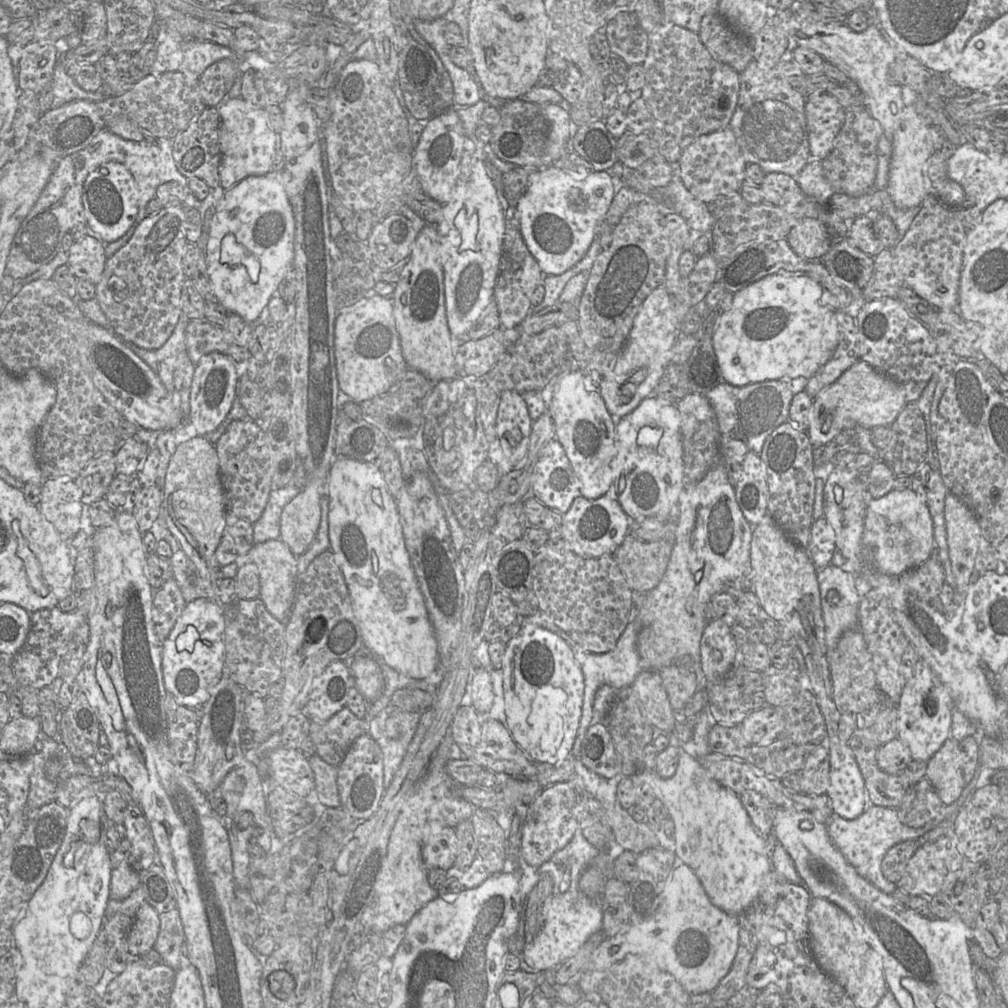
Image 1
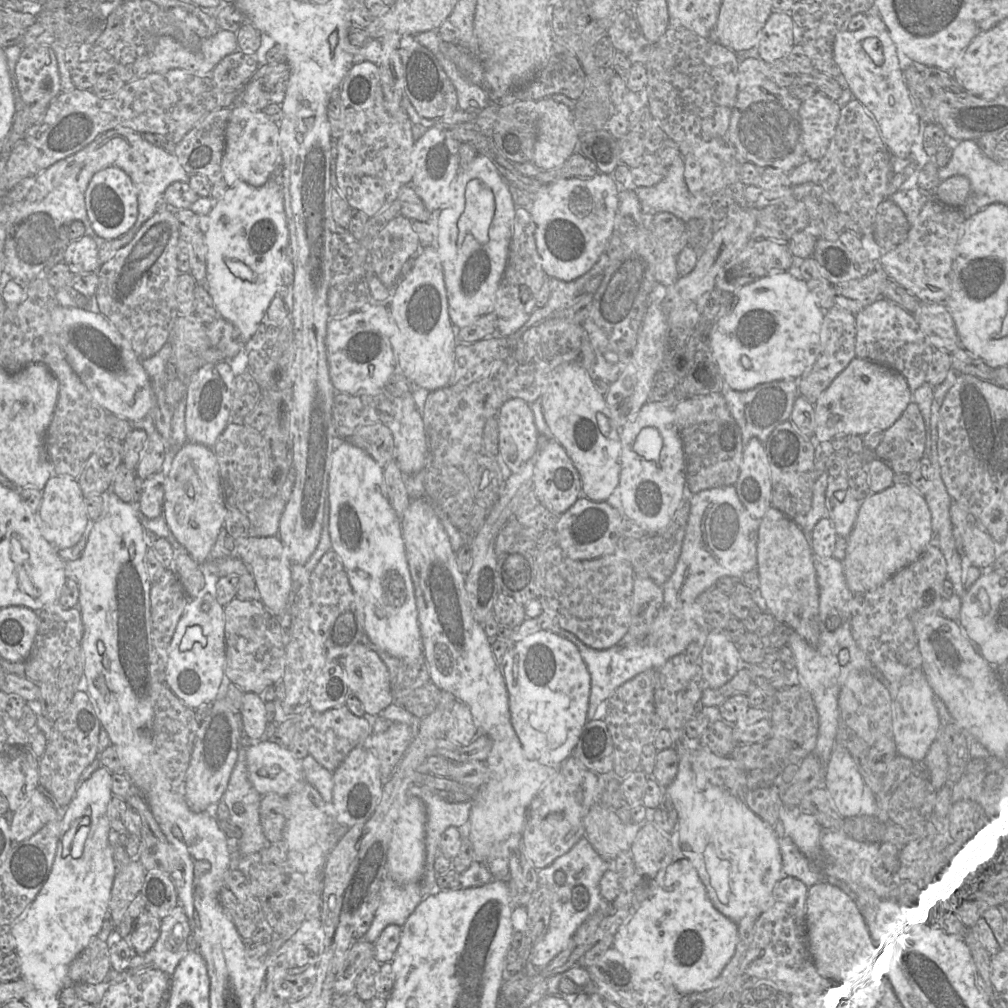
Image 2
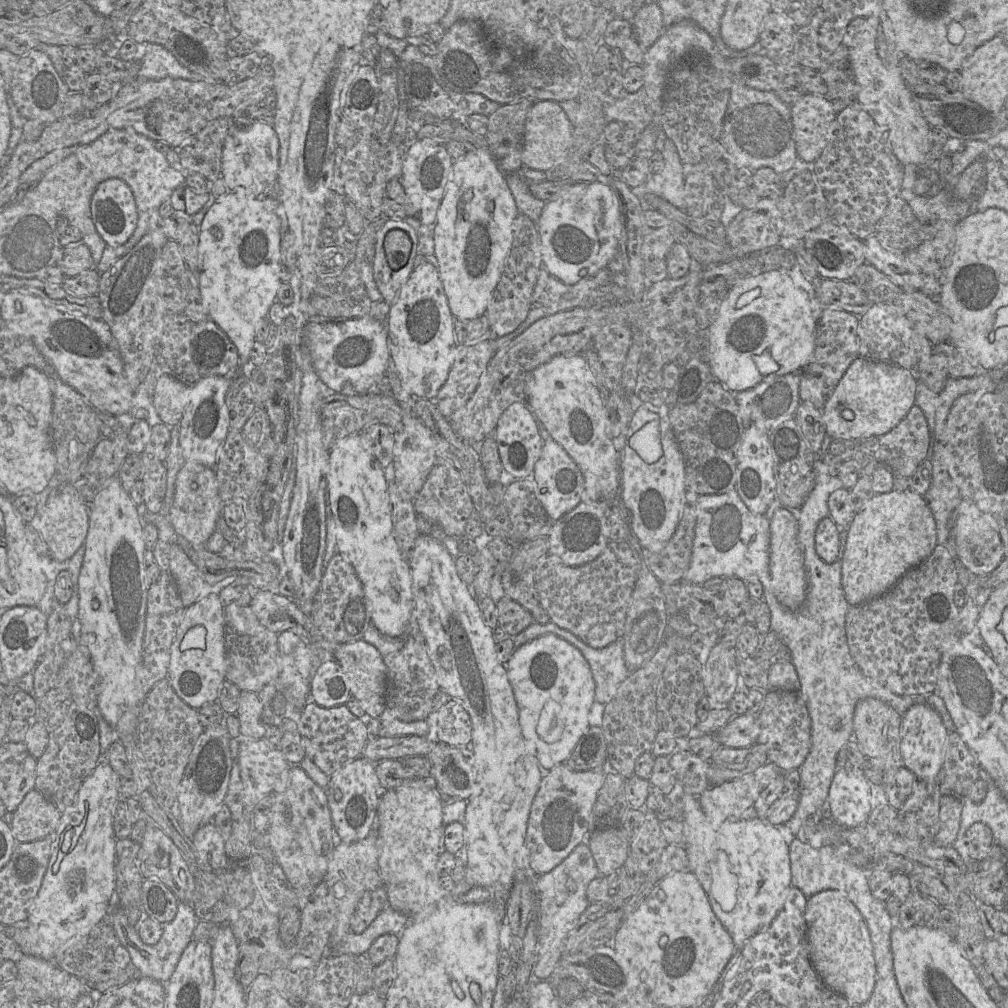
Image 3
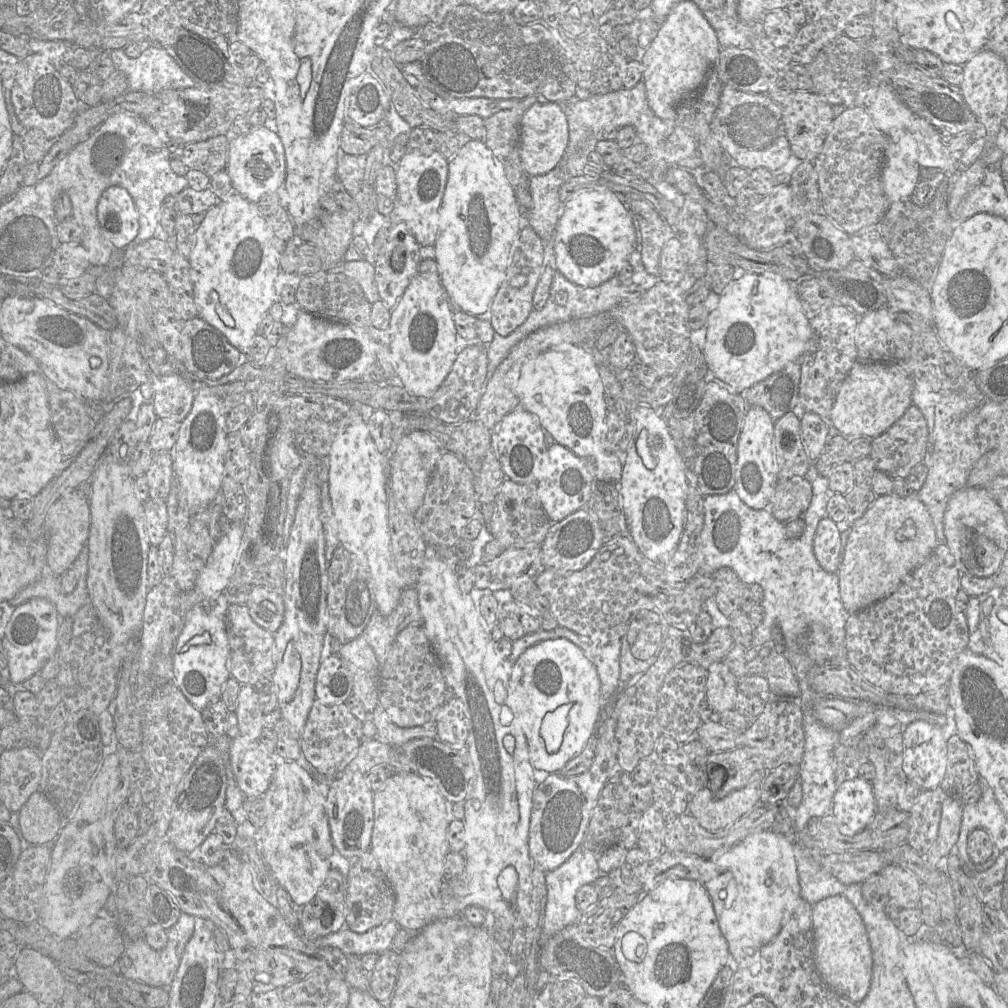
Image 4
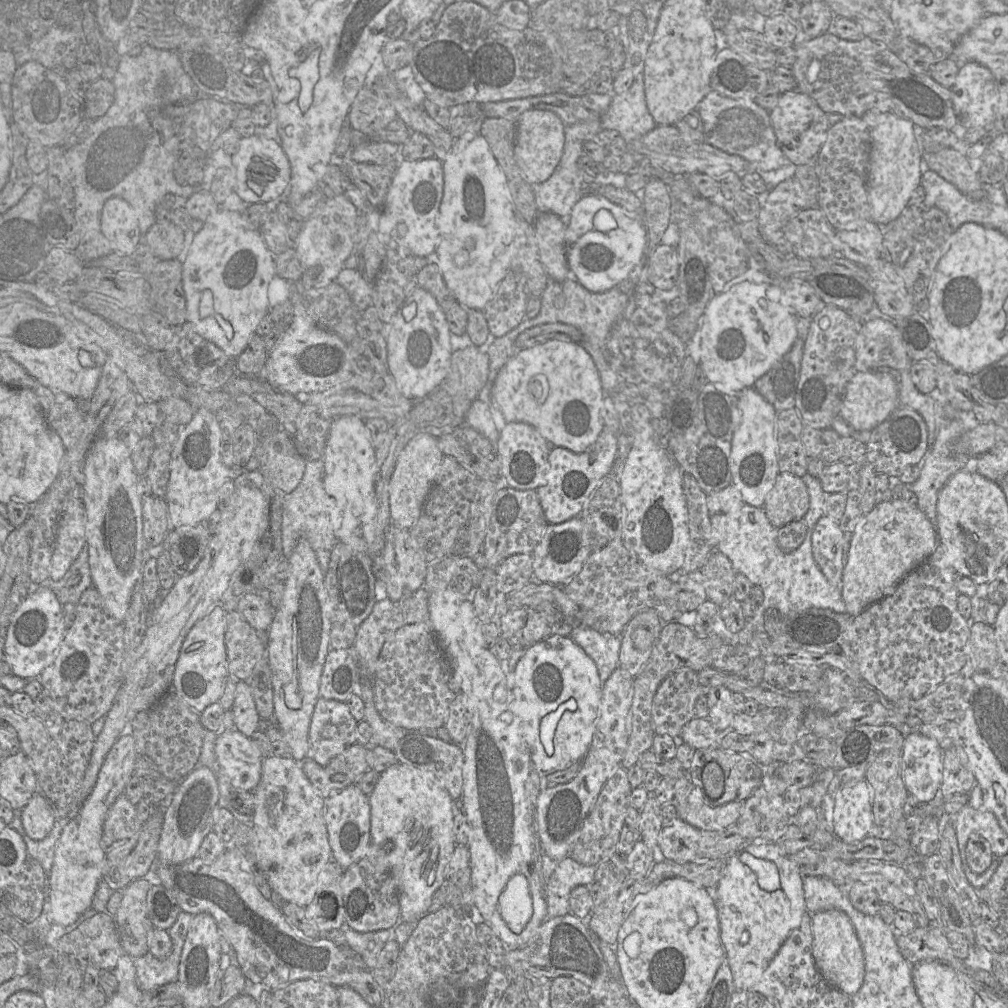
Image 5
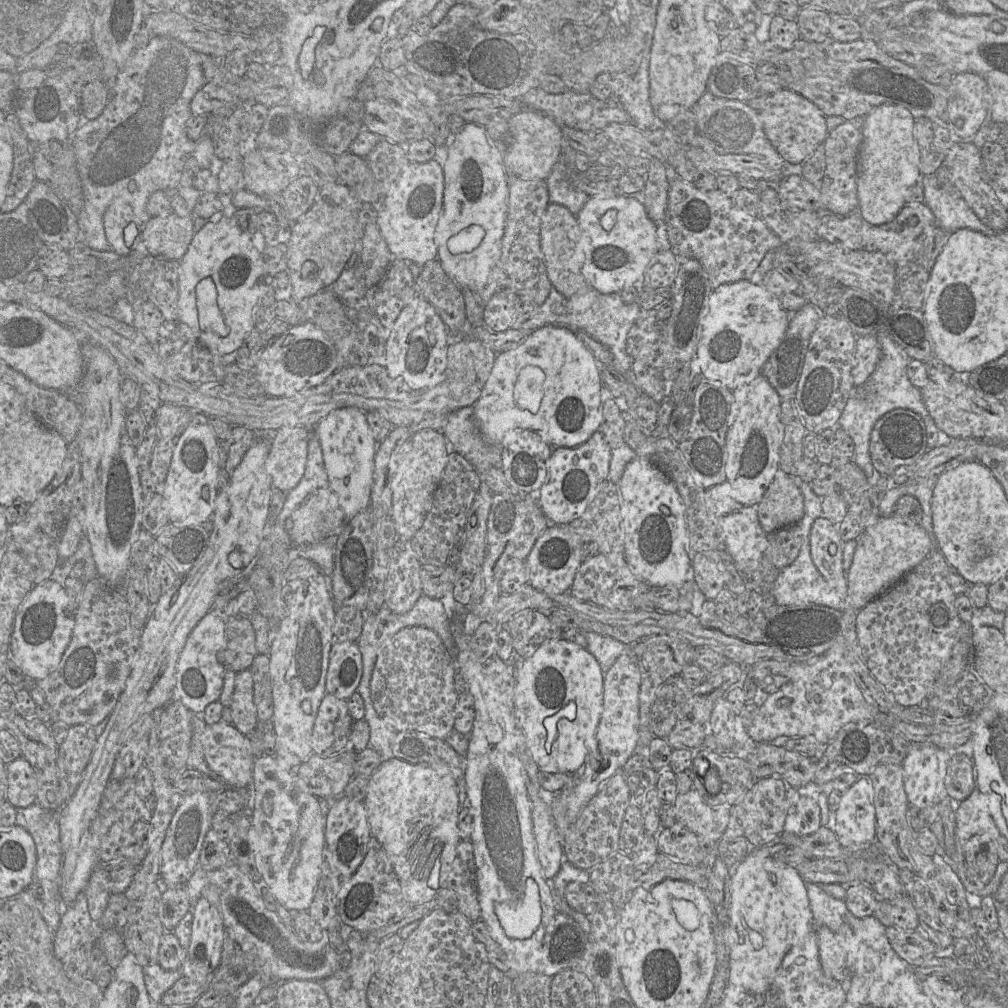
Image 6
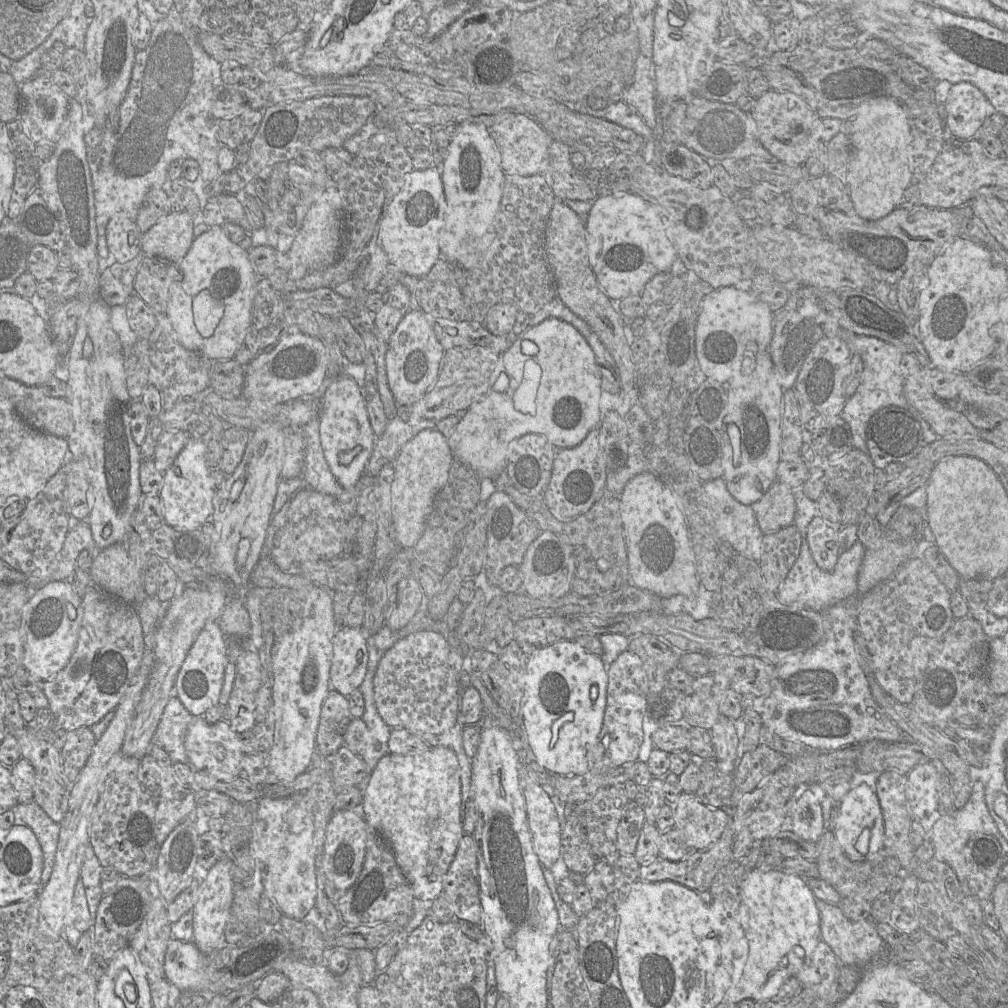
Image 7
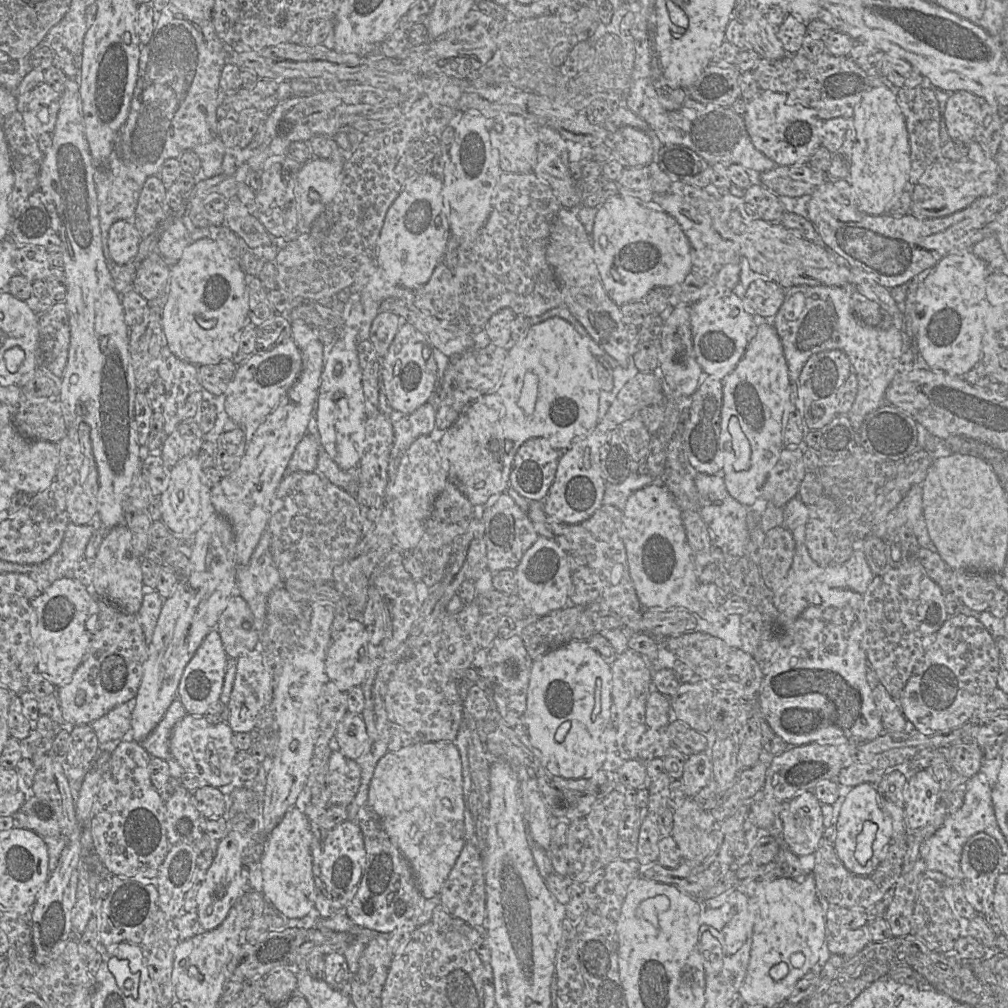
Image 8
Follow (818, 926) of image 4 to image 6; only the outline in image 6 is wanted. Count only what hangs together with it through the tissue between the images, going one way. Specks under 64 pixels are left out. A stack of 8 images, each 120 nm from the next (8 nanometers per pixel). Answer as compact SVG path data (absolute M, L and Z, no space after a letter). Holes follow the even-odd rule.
M826 926L815 927L815 933L823 972L841 984L848 985L851 980L851 971L836 937Z

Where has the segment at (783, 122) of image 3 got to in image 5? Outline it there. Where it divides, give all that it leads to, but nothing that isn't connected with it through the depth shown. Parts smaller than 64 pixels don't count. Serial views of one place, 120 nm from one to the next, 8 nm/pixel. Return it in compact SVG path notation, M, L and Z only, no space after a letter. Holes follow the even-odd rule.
M711 89L710 93L699 103L697 111L703 122L704 141L728 154L745 159L749 163L748 173L756 172L757 169L763 171L776 170L781 167L784 159L786 159L778 146L769 112L760 107L754 100L729 98Z

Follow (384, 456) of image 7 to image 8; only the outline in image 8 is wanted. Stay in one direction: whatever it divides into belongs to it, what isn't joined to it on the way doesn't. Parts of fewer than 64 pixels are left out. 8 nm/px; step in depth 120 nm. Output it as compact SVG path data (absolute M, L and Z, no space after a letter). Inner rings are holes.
M433 390L428 402L414 412L405 414L393 422L394 443L389 456L388 480L394 482L404 452L421 435L437 436L436 411L438 393Z

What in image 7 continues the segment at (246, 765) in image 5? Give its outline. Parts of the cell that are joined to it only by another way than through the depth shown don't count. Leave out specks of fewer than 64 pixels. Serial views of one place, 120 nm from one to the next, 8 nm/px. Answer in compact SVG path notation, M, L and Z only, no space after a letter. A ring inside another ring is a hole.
M194 716L188 726L184 739L188 763L194 770L208 773L219 780L234 780L241 772L241 761L244 756L238 734L229 724L221 721L208 723L203 716Z

